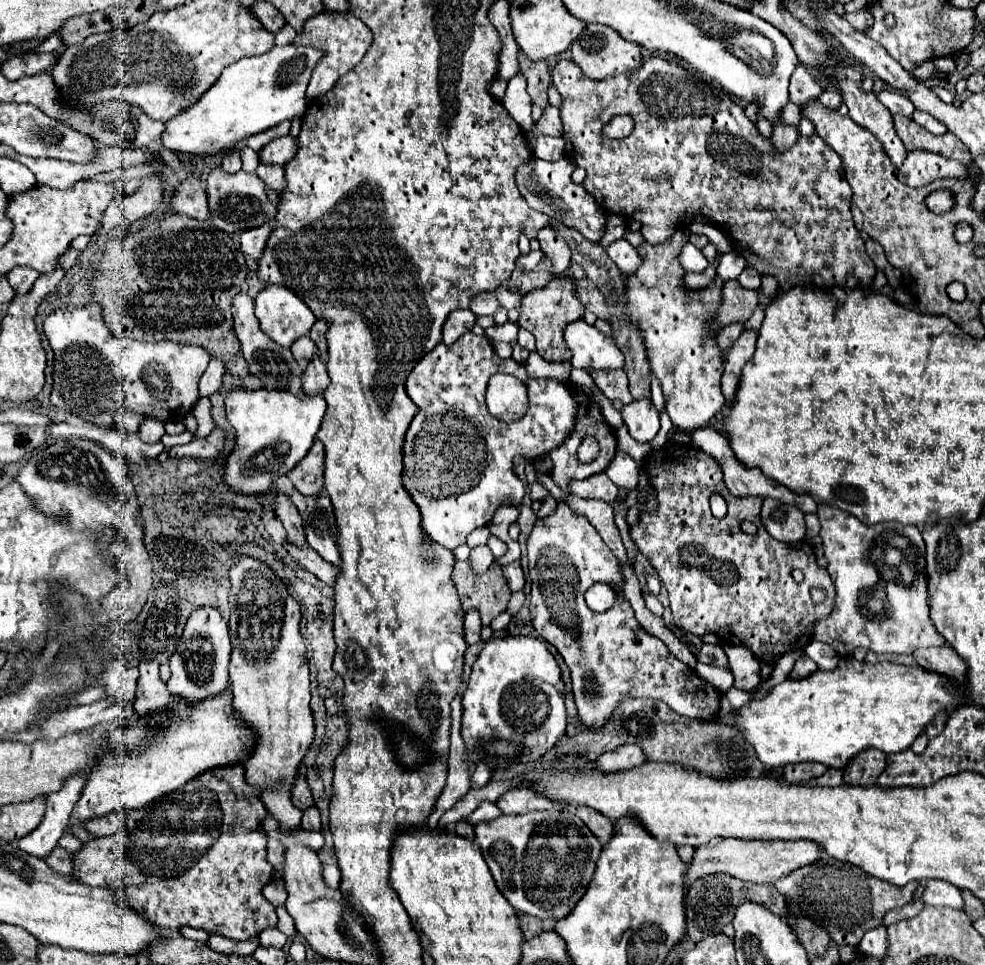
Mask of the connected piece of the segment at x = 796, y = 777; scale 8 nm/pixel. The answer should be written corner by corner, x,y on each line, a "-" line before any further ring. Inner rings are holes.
799,762
795,766
783,768
783,780
789,784
801,784
801,782
809,782
811,778
819,778
825,772
827,772
827,766
819,762

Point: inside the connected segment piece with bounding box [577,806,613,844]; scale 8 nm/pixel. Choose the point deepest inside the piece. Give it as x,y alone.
602,827

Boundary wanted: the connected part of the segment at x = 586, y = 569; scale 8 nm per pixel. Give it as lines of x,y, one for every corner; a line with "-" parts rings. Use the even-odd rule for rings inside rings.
559,502
551,516
545,516
535,522
533,532
527,540
527,550
529,550
529,576
533,580
533,588
531,588
533,626
537,634
543,636
549,644
553,644
559,650
559,654
565,658
565,664
571,670
573,694
575,694
579,718
587,728
599,730
609,720
617,704
629,698
659,698
669,706
677,706
677,712
689,718
715,720
719,716
719,706
721,706
719,690
715,692
711,684
699,680
699,676
687,664
677,660
659,638
647,634
639,626
629,602
623,598
621,592
623,576
615,554
607,548
607,544
599,538
597,530
583,516
575,514
567,504
-
595,582
611,584
617,590
617,600
613,608
609,608
603,614
593,612
585,604
585,592

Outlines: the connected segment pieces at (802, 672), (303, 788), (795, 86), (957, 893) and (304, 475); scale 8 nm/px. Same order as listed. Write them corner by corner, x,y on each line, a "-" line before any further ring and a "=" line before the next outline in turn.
803,654
803,656
795,662
795,666
793,666
789,678
797,678
797,680
799,680
799,678
807,678
807,676
809,676
811,672
815,672
815,670
817,670
815,662
=
297,778
295,786
291,788
291,802
299,808
299,810
307,810
313,806
313,796
311,796
311,790
305,782
305,778
=
799,64
791,76
791,86
789,86
791,102
803,104
807,100
815,100
821,92
823,92
821,86
811,78
811,74
805,70
805,66
=
927,880
925,892
921,898
927,906
949,906
949,908
963,908
961,890
951,886
943,880
=
315,440
307,456
287,474
293,486
305,496
317,496
323,490
323,444

